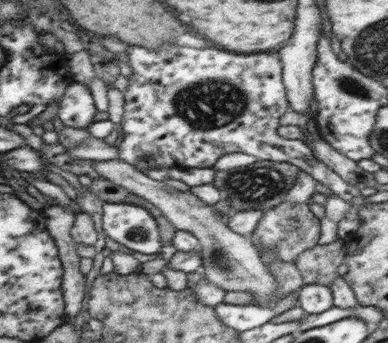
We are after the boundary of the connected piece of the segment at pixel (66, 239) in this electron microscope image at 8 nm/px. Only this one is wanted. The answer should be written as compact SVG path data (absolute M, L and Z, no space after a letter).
M60 205L44 207L42 209L44 229L50 233L58 247L58 257L62 261L64 277L62 277L62 293L64 293L64 313L70 317L76 317L80 311L80 303L84 299L84 275L80 273L80 259L76 255L76 243L70 235L70 229L74 225L74 215Z

